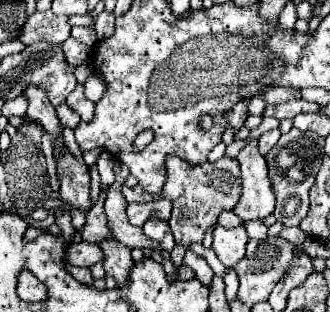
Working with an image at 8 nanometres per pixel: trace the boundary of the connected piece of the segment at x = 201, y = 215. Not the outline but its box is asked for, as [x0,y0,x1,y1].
[157,157,241,249]

